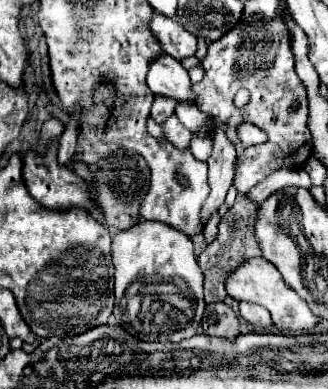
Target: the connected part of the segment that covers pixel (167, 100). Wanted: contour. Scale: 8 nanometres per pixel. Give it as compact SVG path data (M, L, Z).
M156 95L151 107L151 117L157 123L163 123L170 115L174 114L177 102L172 97L164 97L164 95Z

